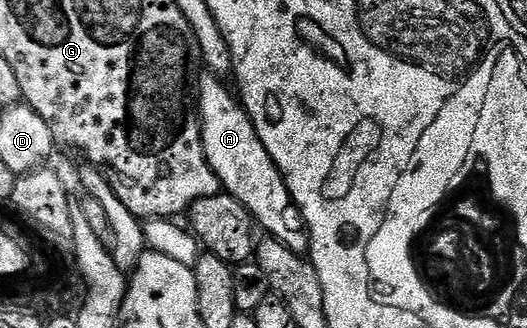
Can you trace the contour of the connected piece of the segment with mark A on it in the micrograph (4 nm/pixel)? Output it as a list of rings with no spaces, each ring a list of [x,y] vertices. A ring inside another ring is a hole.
[[[205,75],[197,85],[195,104],[201,116],[203,151],[207,155],[207,163],[220,179],[222,190],[239,199],[239,203],[243,203],[254,222],[268,236],[283,243],[283,247],[291,247],[291,251],[308,254],[311,233],[305,224],[305,214],[289,193],[289,182],[281,174],[273,155],[267,151],[265,138],[257,134],[255,122],[245,112],[234,90],[225,85],[228,84],[222,78],[212,75]]]

